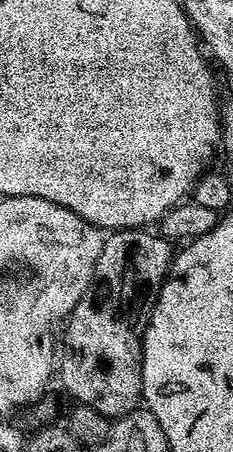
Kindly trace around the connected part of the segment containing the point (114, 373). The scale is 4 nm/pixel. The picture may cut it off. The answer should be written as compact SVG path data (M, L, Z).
M146 228L116 230L104 237L92 280L64 323L66 359L61 359L62 386L75 403L96 408L111 420L139 409L142 402L142 334L147 319L137 318L134 302L153 304L170 273L175 247Z

